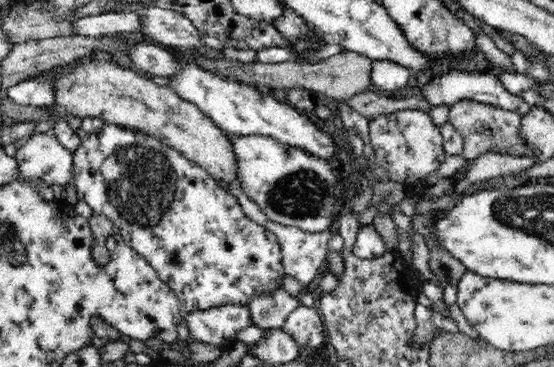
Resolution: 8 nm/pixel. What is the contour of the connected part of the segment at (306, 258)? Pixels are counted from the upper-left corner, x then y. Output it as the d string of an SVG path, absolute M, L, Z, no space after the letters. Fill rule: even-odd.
M219 179L216 181L220 187L238 199L242 206L242 211L246 212L246 215L251 220L254 220L254 222L262 224L272 232L275 232L281 246L283 265L288 276L294 276L296 280L299 280L302 285L306 286L309 282L314 280L317 274L320 274L320 266L322 266L324 260L326 260L328 242L330 242L334 236L340 234L340 225L334 225L334 228L324 228L324 230L318 230L318 232L304 232L303 230L296 228L296 226L282 226L280 224L272 223L266 220L266 217L262 216L260 209L258 209L254 202L250 201L249 198L246 198L246 194L242 192L242 188L240 188L240 184L236 182L236 179L233 179L232 181Z

